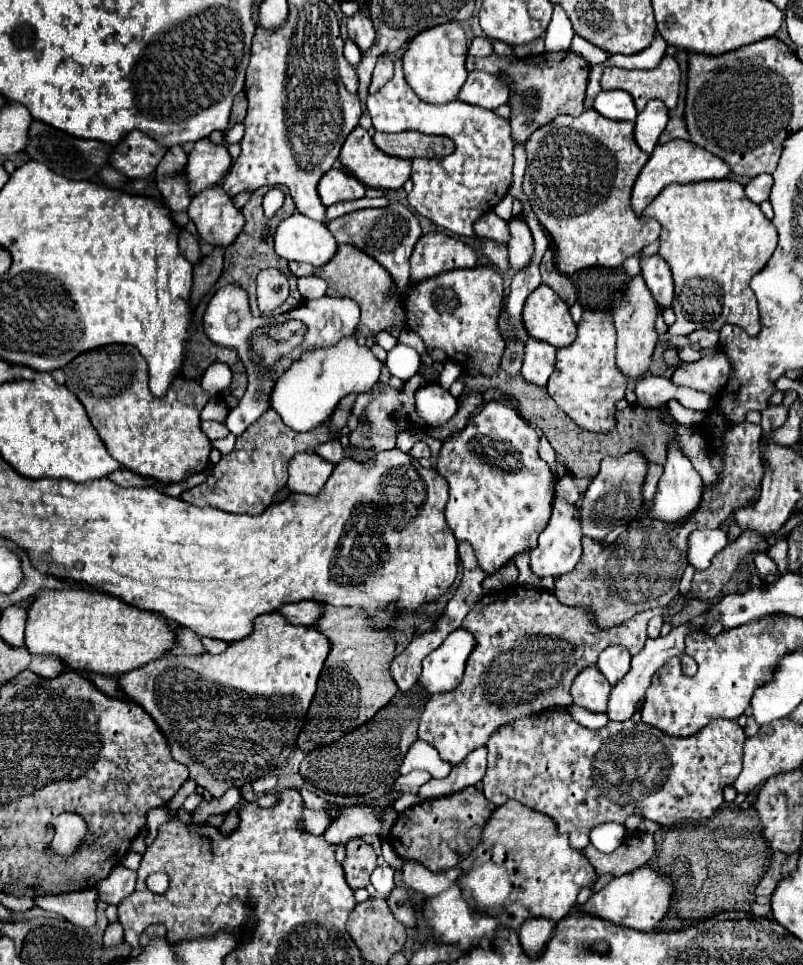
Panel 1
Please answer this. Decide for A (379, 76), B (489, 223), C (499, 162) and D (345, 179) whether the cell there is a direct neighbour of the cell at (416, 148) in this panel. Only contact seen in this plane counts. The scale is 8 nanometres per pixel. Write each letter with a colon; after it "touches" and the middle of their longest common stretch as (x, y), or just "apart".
A: apart
B: apart
C: touches (427, 134)
D: apart

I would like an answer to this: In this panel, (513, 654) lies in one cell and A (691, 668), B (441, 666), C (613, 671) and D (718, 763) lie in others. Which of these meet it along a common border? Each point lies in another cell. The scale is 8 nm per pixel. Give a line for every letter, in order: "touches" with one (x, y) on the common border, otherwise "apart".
A: touches (642, 648)
B: touches (465, 663)
C: touches (613, 645)
D: touches (520, 718)

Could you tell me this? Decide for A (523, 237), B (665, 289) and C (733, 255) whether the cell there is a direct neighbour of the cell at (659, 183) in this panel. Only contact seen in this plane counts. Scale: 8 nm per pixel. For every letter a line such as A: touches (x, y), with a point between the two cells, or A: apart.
A: apart
B: apart
C: touches (681, 183)

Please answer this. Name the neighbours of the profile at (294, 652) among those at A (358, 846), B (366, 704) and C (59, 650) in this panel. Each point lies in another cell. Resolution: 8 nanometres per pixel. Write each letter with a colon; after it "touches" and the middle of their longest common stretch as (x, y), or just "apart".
A: apart
B: touches (316, 682)
C: touches (143, 665)

